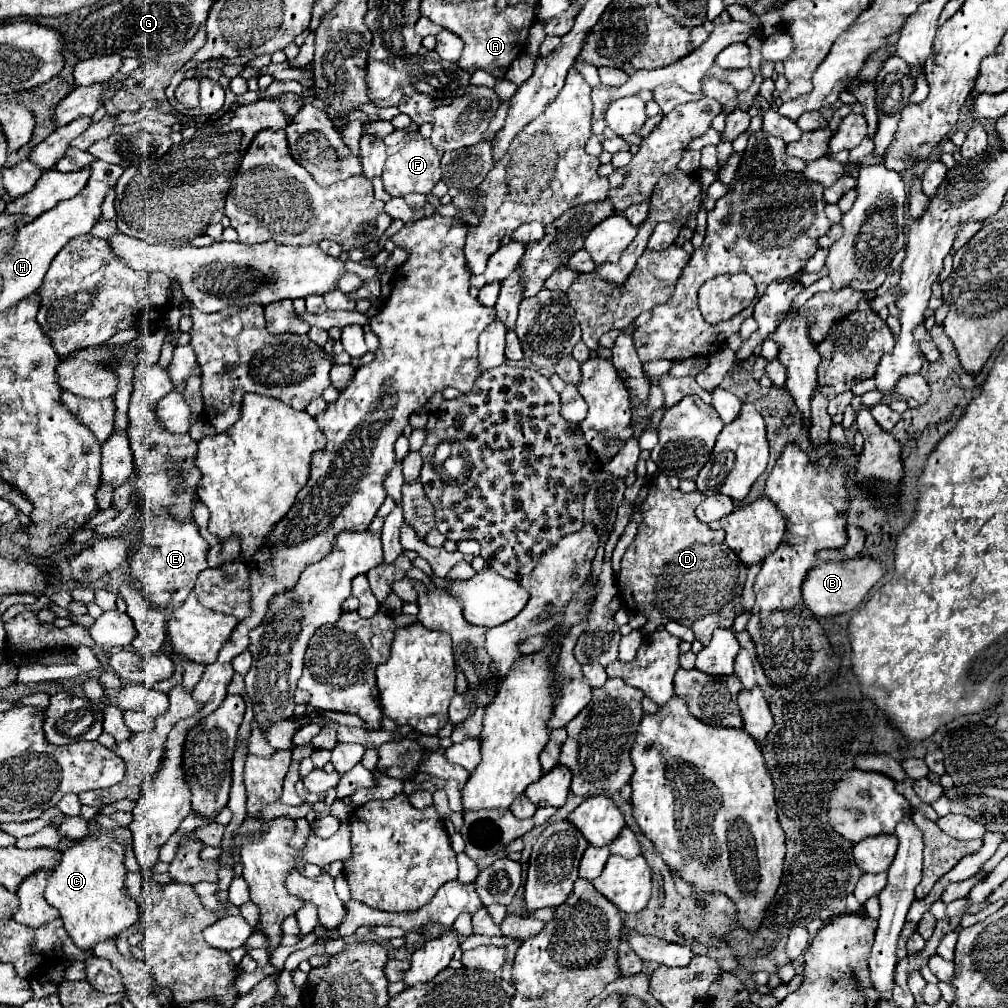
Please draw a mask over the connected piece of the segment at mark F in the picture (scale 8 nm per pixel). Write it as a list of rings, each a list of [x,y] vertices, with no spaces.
[[[414,138],[410,142],[406,142],[400,152],[388,156],[388,160],[386,160],[386,166],[384,166],[384,172],[382,172],[386,192],[390,196],[404,196],[404,194],[410,194],[410,192],[430,194],[432,188],[440,180],[440,158],[442,156],[444,156],[444,150],[434,148],[430,140]]]

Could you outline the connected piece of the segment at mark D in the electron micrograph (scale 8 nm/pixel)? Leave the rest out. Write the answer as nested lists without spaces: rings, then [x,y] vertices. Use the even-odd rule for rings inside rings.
[[[660,474],[652,486],[646,502],[642,504],[642,522],[638,526],[638,534],[622,556],[622,572],[618,576],[620,598],[630,612],[642,612],[646,616],[646,624],[640,628],[642,634],[654,632],[658,626],[668,622],[678,622],[690,628],[704,646],[708,646],[712,632],[716,628],[732,628],[734,622],[734,604],[738,602],[740,590],[746,580],[746,566],[738,560],[738,556],[724,544],[722,530],[710,530],[708,524],[700,522],[694,516],[696,506],[706,496],[700,492],[680,492],[670,488],[664,474]]]

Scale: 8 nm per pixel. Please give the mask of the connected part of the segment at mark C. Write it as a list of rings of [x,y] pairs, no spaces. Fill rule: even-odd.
[[[100,834],[94,838],[86,838],[86,840],[78,842],[76,846],[68,848],[66,854],[62,854],[62,860],[60,860],[56,872],[48,878],[44,898],[50,902],[50,906],[54,906],[60,912],[66,934],[72,938],[72,942],[80,950],[92,950],[98,942],[118,936],[120,932],[124,932],[138,920],[138,904],[130,898],[130,894],[126,892],[126,886],[124,886],[126,870],[124,870],[122,860],[124,860],[124,848],[112,836]]]

